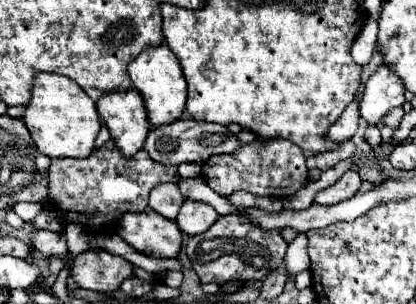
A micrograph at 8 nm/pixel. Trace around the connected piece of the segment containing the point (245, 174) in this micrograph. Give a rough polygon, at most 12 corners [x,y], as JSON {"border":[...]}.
{"border":[[255,140],[203,162],[221,196],[287,200],[309,182],[305,152]]}

